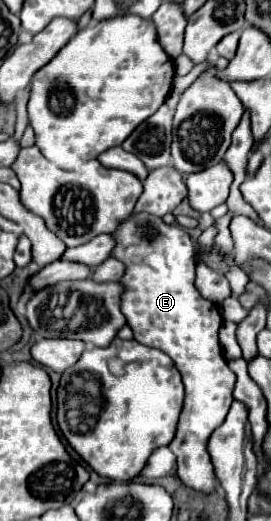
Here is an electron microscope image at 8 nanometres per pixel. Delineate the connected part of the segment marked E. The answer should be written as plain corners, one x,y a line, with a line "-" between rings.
132,213
116,227
112,239
116,245
110,257
126,265
118,281
124,287
120,309
134,331
134,339
170,355
186,387
176,435
168,445
176,455
178,477
186,487
210,493
216,487
216,475
206,443
212,431
222,425
234,401
232,389
236,383
236,375
222,357
222,347
218,343
222,315
218,305
204,299
194,285
196,249
182,227
166,225
160,217
150,213

